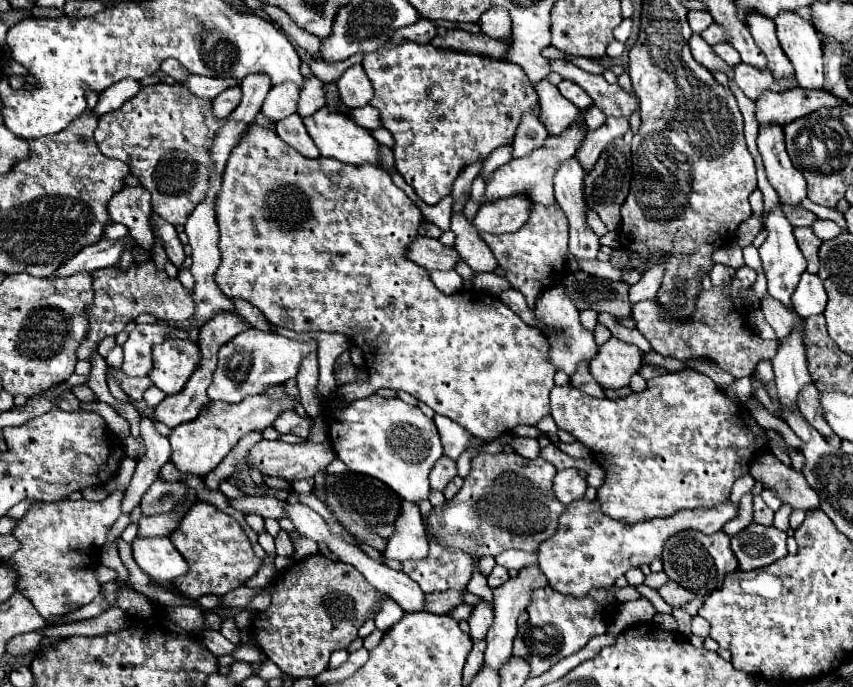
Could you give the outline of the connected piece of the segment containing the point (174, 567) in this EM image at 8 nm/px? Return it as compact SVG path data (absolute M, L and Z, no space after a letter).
M136 538L132 542L132 554L136 564L152 582L170 586L188 572L188 562L178 554L170 538Z

